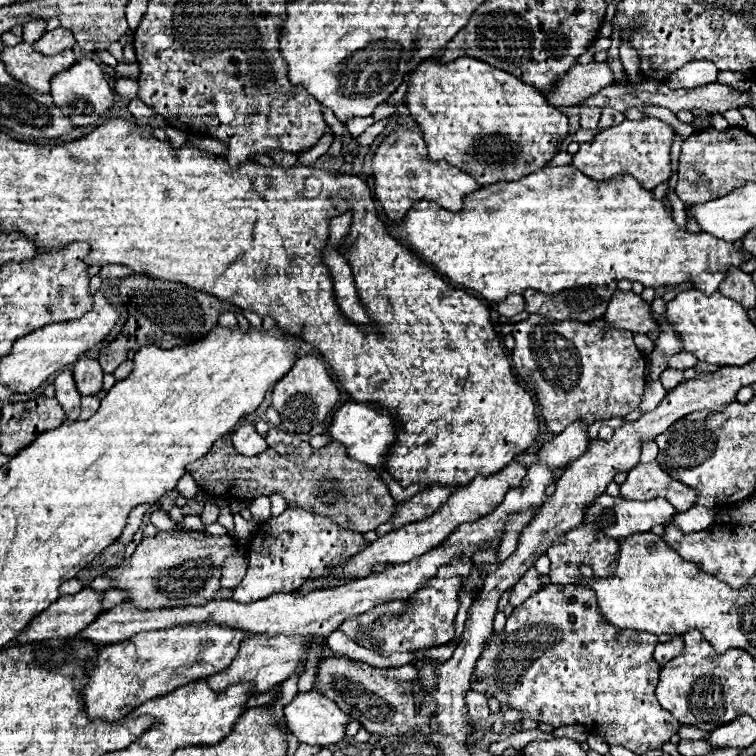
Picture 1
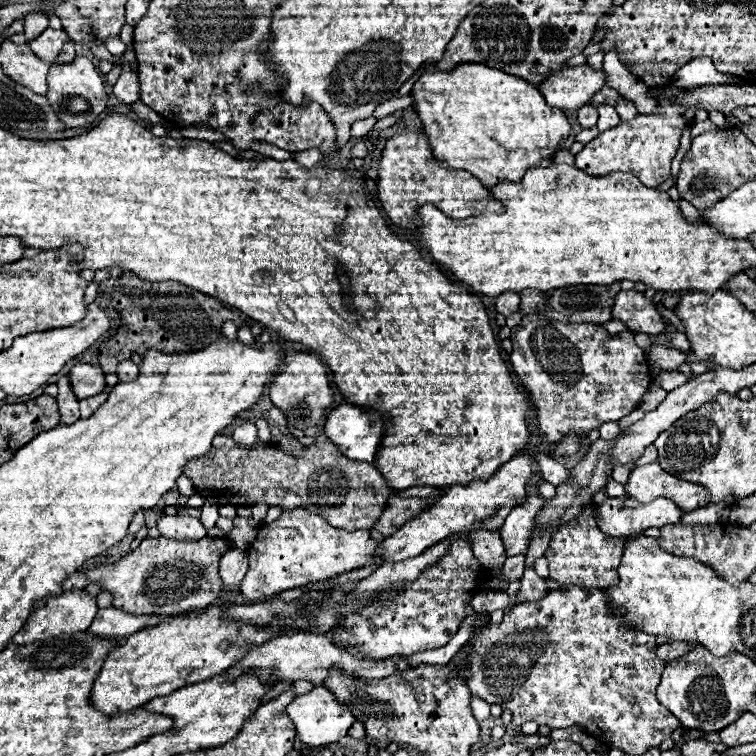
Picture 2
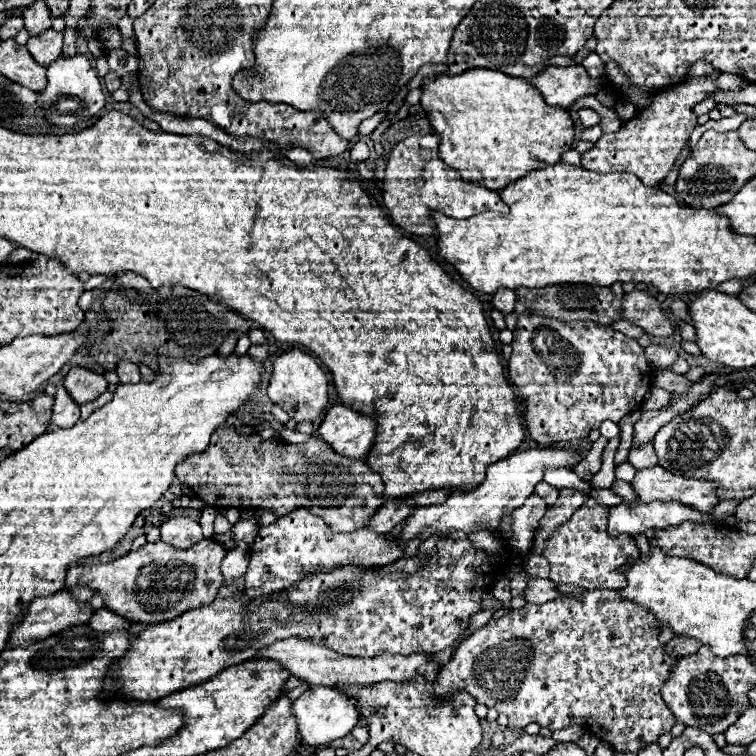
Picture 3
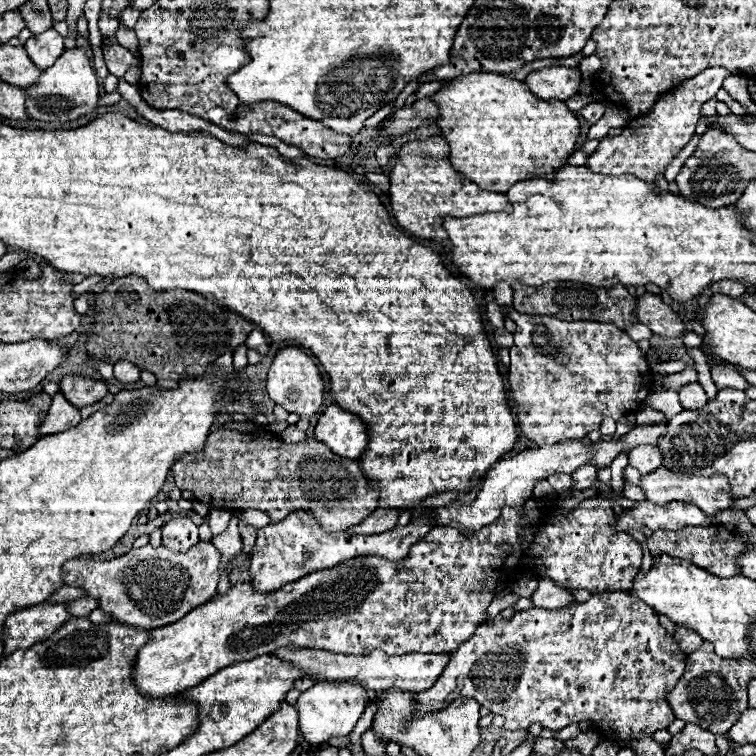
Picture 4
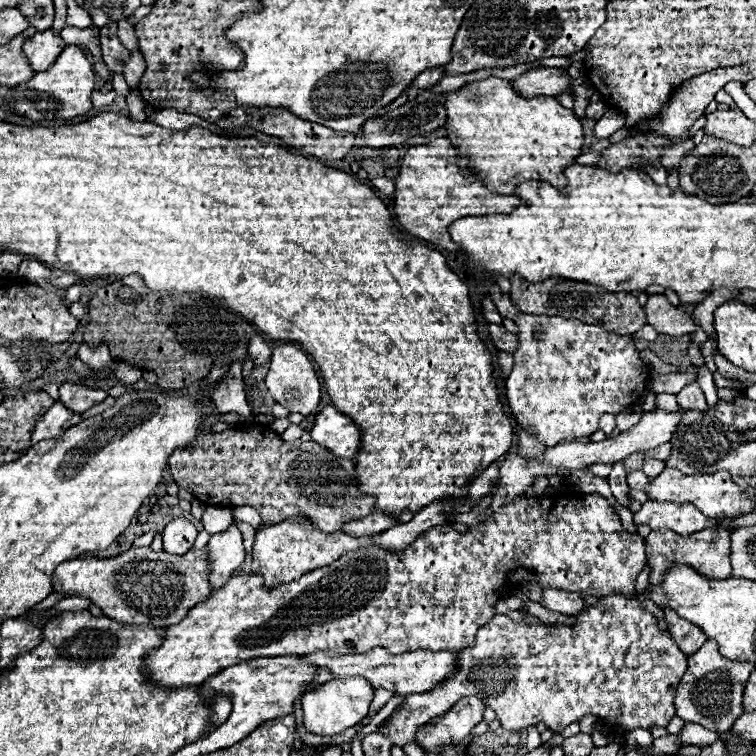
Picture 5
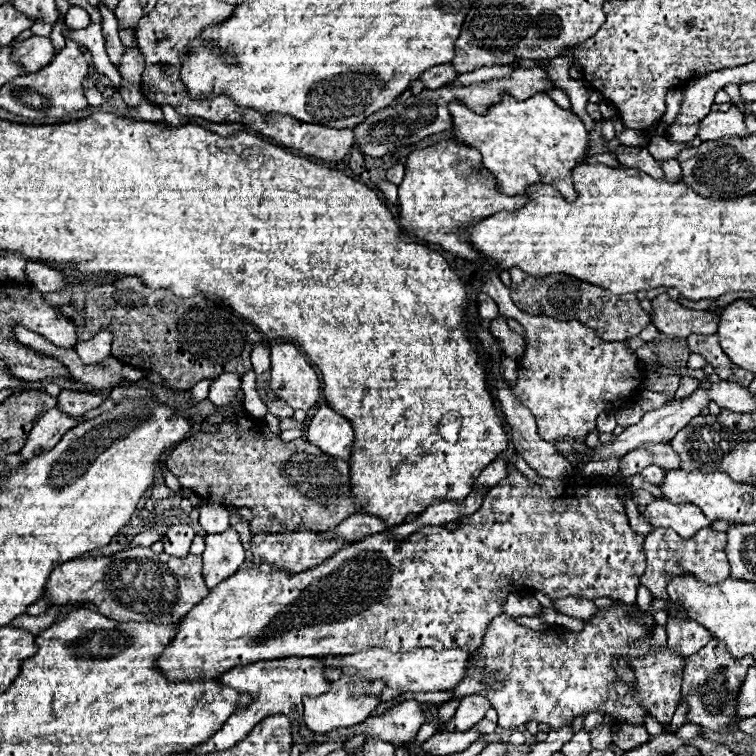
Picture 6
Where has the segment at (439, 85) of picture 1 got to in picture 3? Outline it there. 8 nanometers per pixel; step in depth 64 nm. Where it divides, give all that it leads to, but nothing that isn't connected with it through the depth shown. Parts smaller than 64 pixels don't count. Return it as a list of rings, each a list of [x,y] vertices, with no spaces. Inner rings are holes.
[[[472,68],[460,76],[438,76],[436,80],[424,80],[420,104],[428,110],[428,120],[434,134],[440,136],[440,156],[454,170],[466,170],[466,178],[488,188],[498,190],[528,176],[528,172],[558,164],[562,154],[572,148],[574,120],[566,108],[548,106],[544,98],[526,78],[514,78],[498,70]]]

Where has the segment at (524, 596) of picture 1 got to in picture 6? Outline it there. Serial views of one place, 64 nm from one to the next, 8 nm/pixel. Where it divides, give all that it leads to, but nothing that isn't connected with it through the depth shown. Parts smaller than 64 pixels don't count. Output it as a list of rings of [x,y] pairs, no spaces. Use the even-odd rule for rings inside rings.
[[[576,596],[554,600],[554,606],[558,608],[558,612],[572,616],[572,618],[578,618],[578,620],[588,620],[600,610],[592,600],[580,600]]]

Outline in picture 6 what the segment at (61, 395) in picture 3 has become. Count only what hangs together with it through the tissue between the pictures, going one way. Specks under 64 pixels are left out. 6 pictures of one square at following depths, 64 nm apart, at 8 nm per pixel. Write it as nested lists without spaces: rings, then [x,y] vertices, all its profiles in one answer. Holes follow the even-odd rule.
[[[52,408],[42,418],[38,418],[34,428],[30,430],[24,448],[20,450],[20,456],[28,460],[30,456],[36,456],[36,452],[44,448],[54,448],[60,442],[60,436],[64,436],[64,432],[68,432],[68,428],[74,428],[78,422],[80,422],[78,418],[64,416],[58,408]]]

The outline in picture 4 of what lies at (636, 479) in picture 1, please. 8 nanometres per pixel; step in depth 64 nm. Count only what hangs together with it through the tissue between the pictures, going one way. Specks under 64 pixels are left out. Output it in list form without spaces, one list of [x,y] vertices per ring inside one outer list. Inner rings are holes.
[[[658,468],[652,474],[642,476],[642,490],[646,494],[646,500],[656,502],[656,504],[666,504],[666,502],[688,502],[698,506],[706,516],[712,516],[716,512],[730,510],[732,502],[736,500],[732,496],[728,478],[724,474],[714,474],[714,476],[688,476],[688,474],[676,474],[668,468]]]

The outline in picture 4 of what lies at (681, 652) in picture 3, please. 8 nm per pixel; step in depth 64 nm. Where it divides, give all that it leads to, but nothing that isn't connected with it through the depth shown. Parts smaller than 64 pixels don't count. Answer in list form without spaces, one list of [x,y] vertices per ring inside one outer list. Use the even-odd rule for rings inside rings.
[[[676,628],[674,640],[680,644],[680,650],[684,654],[696,652],[696,648],[700,648],[700,644],[704,642],[704,640],[700,640],[700,636],[696,636],[696,632],[688,632],[688,628]]]

